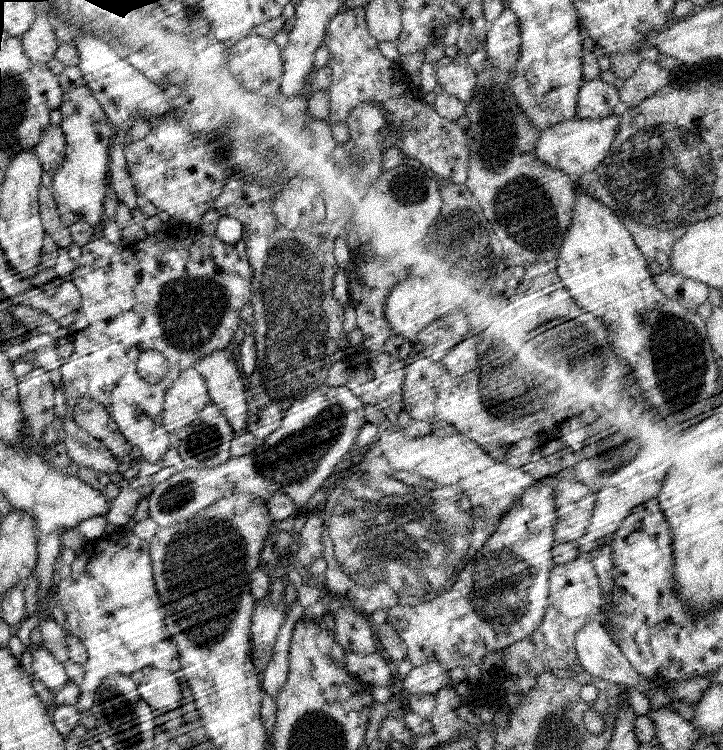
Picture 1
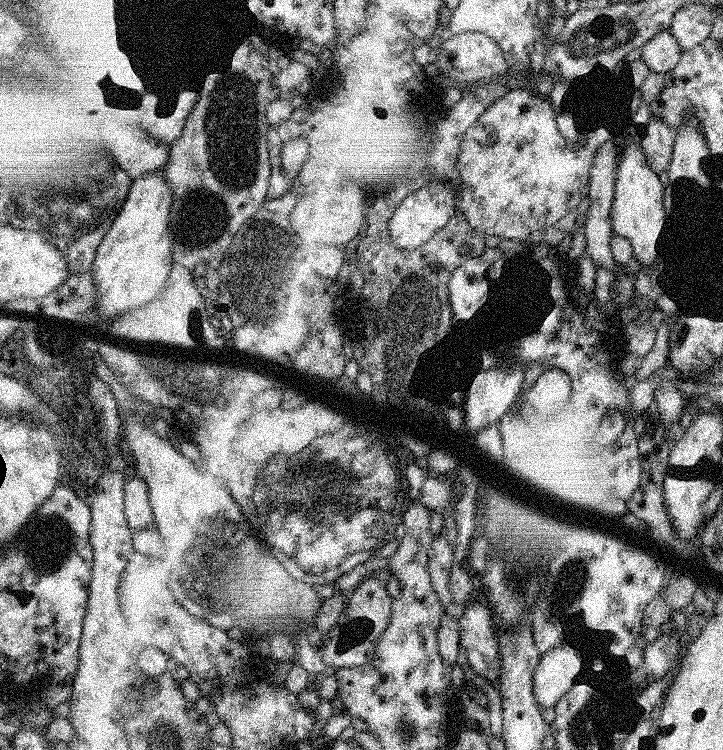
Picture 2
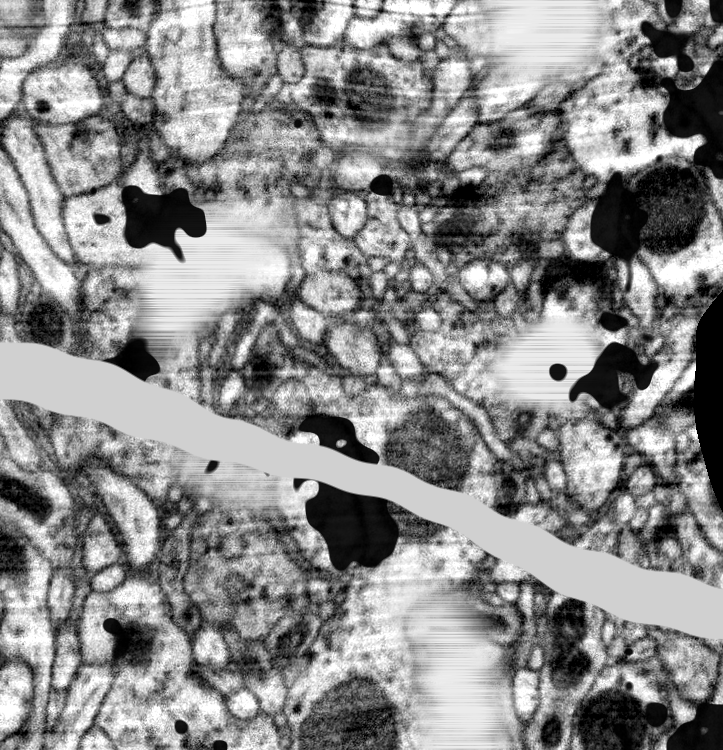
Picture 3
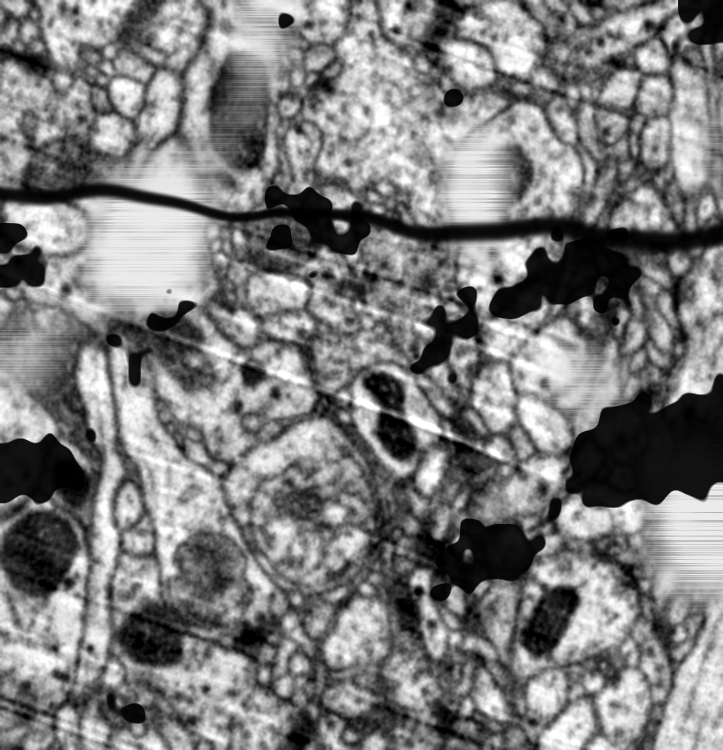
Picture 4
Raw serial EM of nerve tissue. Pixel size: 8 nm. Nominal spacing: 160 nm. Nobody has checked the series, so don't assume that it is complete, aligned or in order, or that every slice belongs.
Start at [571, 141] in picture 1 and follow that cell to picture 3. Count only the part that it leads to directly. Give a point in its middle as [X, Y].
[53, 95]

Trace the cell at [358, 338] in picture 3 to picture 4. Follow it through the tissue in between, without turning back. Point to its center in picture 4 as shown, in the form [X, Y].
[389, 409]

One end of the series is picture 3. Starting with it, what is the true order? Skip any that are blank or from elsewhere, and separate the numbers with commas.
3, 4, 2, 1

